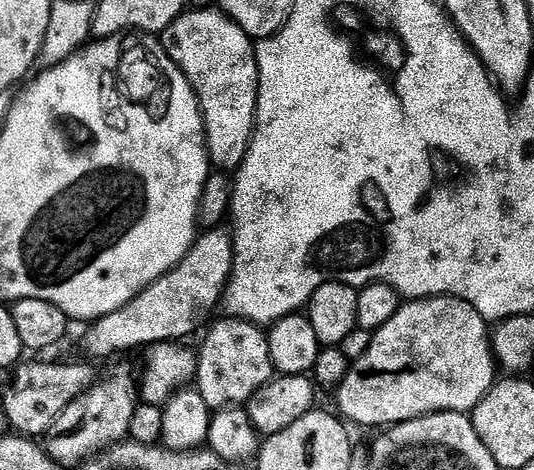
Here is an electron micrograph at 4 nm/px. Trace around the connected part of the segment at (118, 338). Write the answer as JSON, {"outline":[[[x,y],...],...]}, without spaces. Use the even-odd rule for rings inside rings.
{"outline":[[[220,226],[218,228],[214,228],[211,231],[204,231],[202,235],[196,239],[195,245],[191,247],[189,251],[187,251],[187,256],[181,263],[177,265],[176,268],[170,268],[163,277],[159,280],[154,280],[153,283],[150,284],[149,287],[146,288],[143,292],[137,293],[133,297],[132,300],[125,305],[124,308],[121,310],[113,310],[113,314],[105,314],[102,316],[100,320],[94,321],[90,325],[91,328],[88,330],[87,333],[83,336],[83,348],[85,351],[88,352],[91,356],[96,356],[99,360],[107,360],[110,356],[119,356],[122,352],[131,352],[134,348],[147,348],[150,344],[160,344],[160,346],[166,345],[168,342],[179,342],[182,341],[182,336],[191,336],[194,334],[195,331],[198,330],[199,327],[202,326],[203,323],[206,325],[208,321],[212,319],[211,311],[214,310],[215,307],[220,307],[221,301],[224,299],[225,296],[225,289],[227,287],[227,281],[231,279],[231,273],[233,271],[233,265],[231,265],[231,259],[237,256],[236,249],[233,247],[233,236],[226,232],[226,227]]]}

